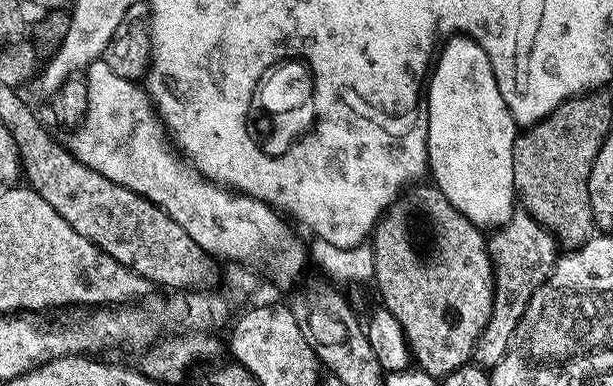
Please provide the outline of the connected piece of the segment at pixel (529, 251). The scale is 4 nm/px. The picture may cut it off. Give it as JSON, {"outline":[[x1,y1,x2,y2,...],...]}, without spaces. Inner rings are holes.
{"outline":[[516,211,505,225,487,238,487,243,494,270,494,299,490,319,476,344,474,361,475,364,491,367,508,354,514,331,534,291,538,291,540,284,551,275,558,256,558,242,556,236,536,222,531,215]]}

